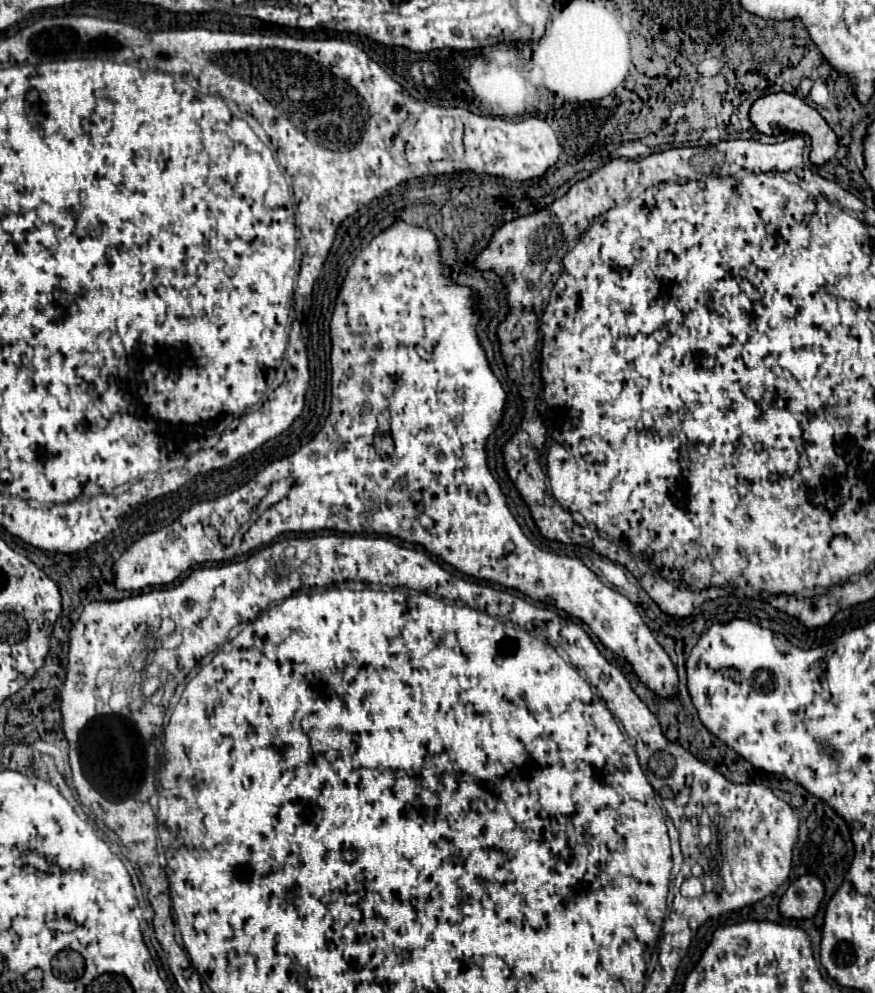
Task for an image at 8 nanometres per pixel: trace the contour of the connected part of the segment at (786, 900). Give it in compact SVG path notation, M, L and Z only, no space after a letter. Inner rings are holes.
M806 874L792 882L780 900L780 914L784 918L806 920L812 918L824 898L824 884L818 876Z

